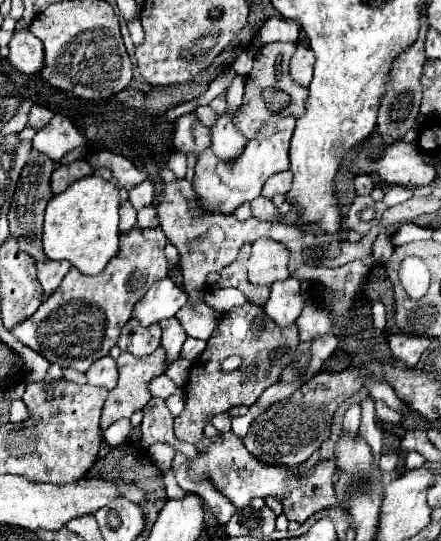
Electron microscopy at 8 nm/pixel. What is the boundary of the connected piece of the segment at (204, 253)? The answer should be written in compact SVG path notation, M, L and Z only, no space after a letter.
M176 180L176 182L164 184L164 192L160 196L160 204L156 210L158 210L166 238L182 252L180 268L184 274L184 288L190 300L196 300L204 294L204 280L210 272L218 272L222 270L222 266L228 266L230 262L234 262L242 244L254 242L260 236L272 238L290 250L290 272L294 272L302 264L312 264L312 262L306 262L306 256L310 256L310 248L314 244L318 246L318 240L314 234L306 234L298 230L296 226L286 226L278 222L260 222L258 218L240 222L232 214L202 214L202 210L198 210L198 196L194 194L194 188L188 180Z

